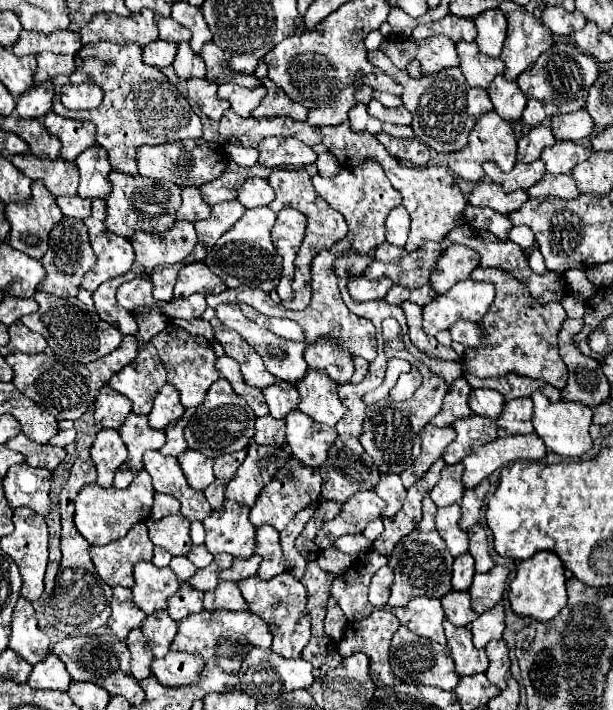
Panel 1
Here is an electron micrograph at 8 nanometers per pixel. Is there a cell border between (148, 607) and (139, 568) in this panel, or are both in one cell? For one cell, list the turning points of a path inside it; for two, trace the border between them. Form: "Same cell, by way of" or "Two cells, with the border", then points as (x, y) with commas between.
Same cell, by way of (142, 588)

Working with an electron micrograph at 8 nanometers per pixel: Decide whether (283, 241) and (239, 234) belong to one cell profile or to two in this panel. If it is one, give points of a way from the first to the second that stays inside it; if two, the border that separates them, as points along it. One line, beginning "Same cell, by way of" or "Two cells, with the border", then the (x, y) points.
Two cells, with the border (276, 290), (283, 271), (282, 256), (276, 251), (271, 238), (272, 227), (277, 219), (277, 212)

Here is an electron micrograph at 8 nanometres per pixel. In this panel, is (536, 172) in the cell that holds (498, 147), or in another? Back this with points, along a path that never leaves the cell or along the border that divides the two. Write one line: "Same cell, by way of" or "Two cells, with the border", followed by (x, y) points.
Two cells, with the border (485, 179), (485, 173), (483, 170), (484, 161), (496, 162), (498, 164), (498, 167), (505, 171), (512, 170), (513, 166), (517, 163), (517, 161)

